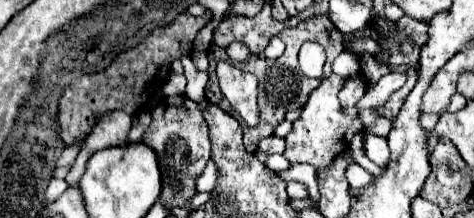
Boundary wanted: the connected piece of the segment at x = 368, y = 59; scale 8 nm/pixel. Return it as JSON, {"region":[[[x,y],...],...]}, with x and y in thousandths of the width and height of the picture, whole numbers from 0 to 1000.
{"region":[[[764,248],[764,257],[759,257],[759,303],[764,303],[768,339],[776,349],[781,385],[797,376],[810,339],[823,330],[821,303],[795,284],[787,257],[781,257],[781,248]]]}

